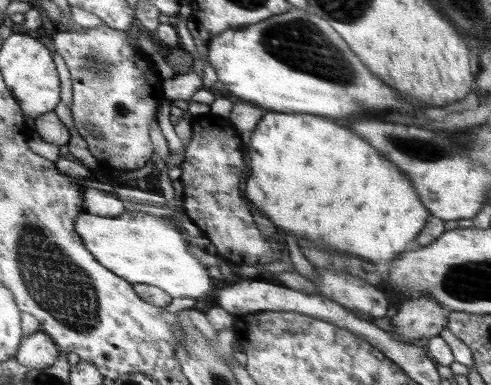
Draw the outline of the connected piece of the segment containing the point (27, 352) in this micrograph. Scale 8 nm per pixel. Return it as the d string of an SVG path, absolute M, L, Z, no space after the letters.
M41 331L25 337L17 356L22 364L32 369L41 369L52 367L61 354L62 350L56 339Z

